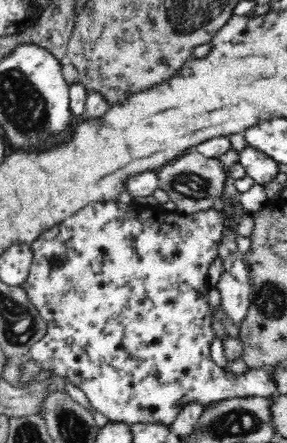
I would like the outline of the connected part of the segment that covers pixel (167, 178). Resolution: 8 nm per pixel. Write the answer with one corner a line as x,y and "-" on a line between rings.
197,150
186,152
170,164
156,170
156,173
160,181
159,189
170,195
170,201
174,202
179,213
187,214
208,210
221,202
229,177
219,159
206,158

